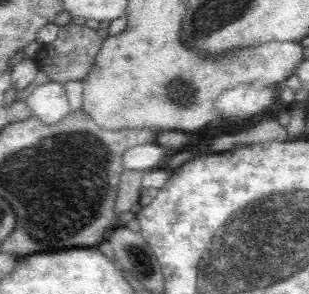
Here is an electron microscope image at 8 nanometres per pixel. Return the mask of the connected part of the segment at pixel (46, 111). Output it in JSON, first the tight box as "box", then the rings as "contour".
{"box":[24,81,71,125],"contour":[[[56,81],[36,86],[24,101],[46,125],[57,123],[71,111],[64,85]]]}

